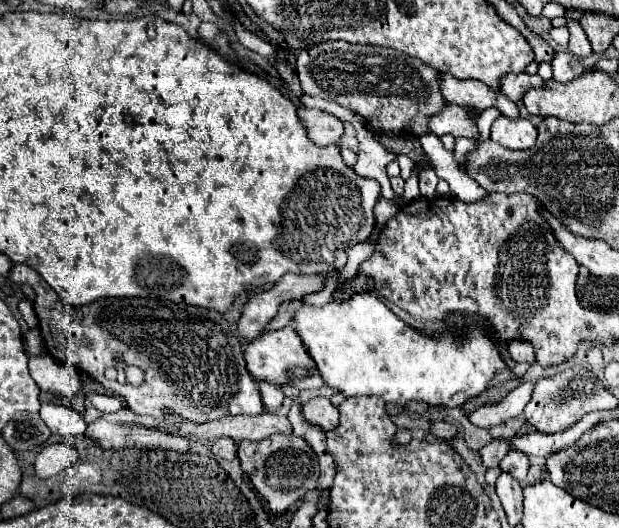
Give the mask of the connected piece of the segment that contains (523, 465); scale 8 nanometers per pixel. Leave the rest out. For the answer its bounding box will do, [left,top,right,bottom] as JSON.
[499,450,529,482]

